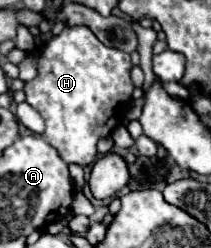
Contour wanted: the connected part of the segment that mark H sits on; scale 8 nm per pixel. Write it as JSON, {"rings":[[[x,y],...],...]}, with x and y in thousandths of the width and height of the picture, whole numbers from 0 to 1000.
{"rings":[[[308,109],[175,206],[175,310],[118,335],[128,415],[213,472],[213,536],[308,657],[431,665],[460,641],[460,569],[526,544],[621,415],[621,238],[592,206],[498,190],[412,109]]]}

